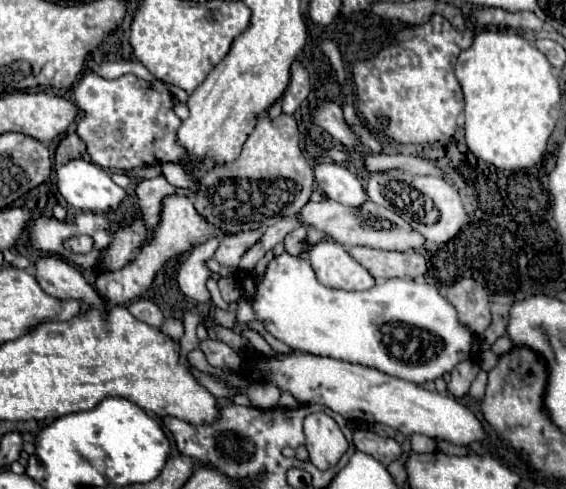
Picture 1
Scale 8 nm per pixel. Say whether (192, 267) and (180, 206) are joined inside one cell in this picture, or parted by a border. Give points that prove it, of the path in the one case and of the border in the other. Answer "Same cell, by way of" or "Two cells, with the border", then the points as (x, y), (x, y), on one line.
Two cells, with the border (181, 259), (190, 253), (193, 248), (209, 240), (209, 238), (221, 239)

